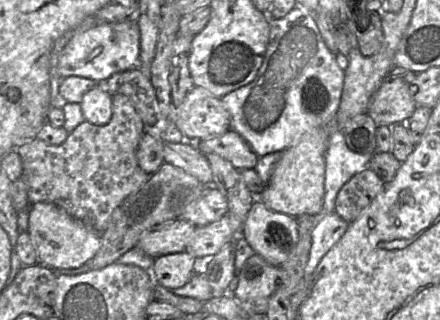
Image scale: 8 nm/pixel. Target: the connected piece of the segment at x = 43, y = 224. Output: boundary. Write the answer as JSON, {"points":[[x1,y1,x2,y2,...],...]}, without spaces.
{"points":[[49,202,30,205,28,233,34,243,37,262,53,270,74,269,89,263,101,246,101,234]]}

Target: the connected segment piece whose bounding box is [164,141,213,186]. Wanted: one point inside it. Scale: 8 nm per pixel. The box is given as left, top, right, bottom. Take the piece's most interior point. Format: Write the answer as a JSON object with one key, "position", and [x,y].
{"position":[185,156]}

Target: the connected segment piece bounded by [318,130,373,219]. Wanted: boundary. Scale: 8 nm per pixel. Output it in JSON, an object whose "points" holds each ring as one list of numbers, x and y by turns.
{"points":[[335,130,330,134,325,154,324,200,318,213,320,219,335,212,335,201,340,189,355,174,369,169,372,155,350,150,341,130]]}

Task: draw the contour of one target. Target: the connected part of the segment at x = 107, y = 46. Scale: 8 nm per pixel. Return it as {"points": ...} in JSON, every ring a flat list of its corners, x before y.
{"points":[[89,17,58,39,51,51,52,74,59,78,79,76,105,83,115,73,136,68,140,68,140,31,135,19,107,23]]}

